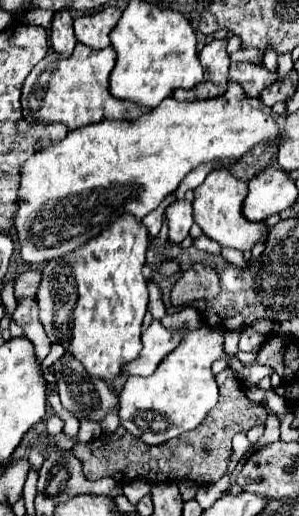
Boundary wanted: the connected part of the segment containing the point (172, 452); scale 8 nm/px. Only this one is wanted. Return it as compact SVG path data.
M230 368L222 370L216 376L218 388L220 388L220 400L212 412L204 418L204 424L200 428L186 432L184 436L178 436L176 440L168 440L160 446L146 446L140 438L126 432L122 426L118 426L112 434L102 434L94 438L92 442L78 442L74 444L72 452L76 458L84 464L84 474L88 480L100 480L104 476L112 476L118 482L134 480L134 478L148 478L152 480L190 480L198 486L214 484L222 478L226 472L228 458L232 454L232 438L238 432L248 432L252 426L264 425L270 410L262 408L260 404L250 402L244 394L244 384L234 376Z

